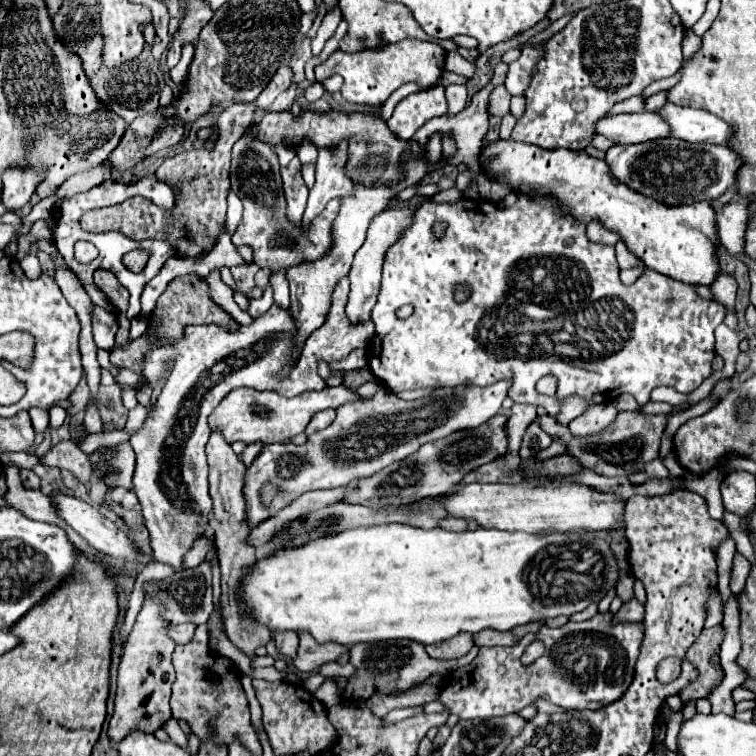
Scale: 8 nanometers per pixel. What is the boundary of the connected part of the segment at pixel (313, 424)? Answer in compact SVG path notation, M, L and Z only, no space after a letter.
M335 409L319 411L319 413L309 421L309 425L307 425L307 429L305 429L305 435L309 437L309 435L313 435L313 431L321 431L321 429L329 427L333 419L335 419Z

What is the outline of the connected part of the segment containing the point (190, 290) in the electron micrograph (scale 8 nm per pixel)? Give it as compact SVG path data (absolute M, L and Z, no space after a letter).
M187 273L181 277L175 277L167 289L161 293L157 299L157 305L153 309L153 339L159 341L161 345L173 345L185 335L187 325L207 325L207 323L219 323L227 331L237 331L239 325L237 321L223 309L219 307L211 295L209 295L209 285L207 279L197 275L197 273Z

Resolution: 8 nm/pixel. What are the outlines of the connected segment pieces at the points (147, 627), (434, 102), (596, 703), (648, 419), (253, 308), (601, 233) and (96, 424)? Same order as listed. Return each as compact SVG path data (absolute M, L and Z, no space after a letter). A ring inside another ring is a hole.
M145 597L143 609L137 615L135 627L127 637L123 647L123 657L119 663L117 677L117 697L115 697L115 713L109 721L109 737L113 741L121 741L129 731L139 729L153 733L167 719L171 719L171 685L175 681L175 669L171 663L171 655L175 649L175 641L169 639L167 627L169 623L163 619L163 603L153 597Z
M433 87L427 91L411 93L409 97L401 99L387 125L393 133L397 133L397 137L411 139L425 121L445 113L447 113L445 87Z
M611 611L597 613L587 621L569 621L557 629L543 625L539 633L527 633L513 647L481 647L469 665L471 675L467 675L467 681L465 677L457 679L455 671L443 691L439 691L439 701L459 719L517 713L539 697L567 711L601 709L619 699L633 681L633 667L643 639L643 623L613 623L613 619ZM531 639L545 643L545 655L531 665L523 665L521 655Z
M621 411L611 427L607 427L603 433L575 439L567 427L559 425L551 415L539 417L539 425L545 433L549 433L553 439L561 439L569 445L571 455L575 455L585 467L591 471L603 475L603 477L631 477L635 473L641 473L651 459L659 457L659 445L661 435L667 423L667 415L643 415L639 411Z
M268 284L263 293L263 297L249 301L249 315L251 315L251 317L265 315L265 313L269 311L269 307L271 307L271 305L273 305L272 287Z
M593 221L593 223L587 225L587 237L593 243L603 243L603 245L611 245L611 247L615 247L617 241L619 241L619 235L615 235L609 229L605 229L599 221Z
M91 405L91 407L87 409L85 421L83 421L83 429L85 429L89 435L91 435L91 433L95 433L95 435L103 433L103 421L101 421L101 417L99 417L97 405Z

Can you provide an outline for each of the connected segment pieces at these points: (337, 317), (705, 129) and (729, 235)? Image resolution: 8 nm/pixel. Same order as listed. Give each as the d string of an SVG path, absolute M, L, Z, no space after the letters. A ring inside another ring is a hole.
M343 277L339 279L339 283L335 285L333 293L331 293L331 307L327 311L327 319L325 323L313 331L309 335L309 339L303 343L301 347L301 353L299 353L299 359L295 361L295 367L299 373L303 375L317 375L317 365L319 361L325 361L325 363L337 363L341 359L345 359L351 351L359 349L359 347L365 347L371 337L375 335L375 327L373 323L359 323L359 325L351 325L351 321L345 317L345 303L347 303L347 293L349 293L349 279Z
M665 103L663 109L655 113L667 119L673 137L683 139L687 143L725 143L731 135L731 127L725 121L703 109Z
M737 197L723 207L717 207L717 235L721 245L731 255L741 255L745 247L745 223L747 223L747 205L751 199Z

